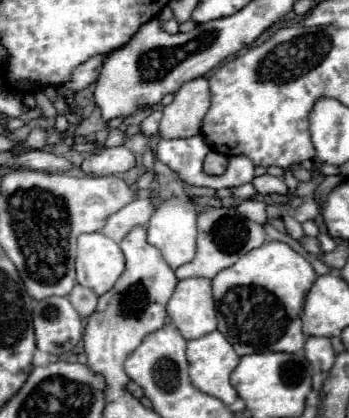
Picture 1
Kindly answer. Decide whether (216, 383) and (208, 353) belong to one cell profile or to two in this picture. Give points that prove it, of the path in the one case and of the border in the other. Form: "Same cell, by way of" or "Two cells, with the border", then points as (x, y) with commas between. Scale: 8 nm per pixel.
Same cell, by way of (218, 381)

